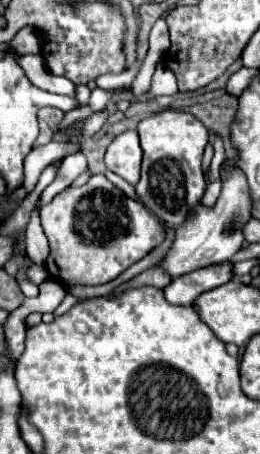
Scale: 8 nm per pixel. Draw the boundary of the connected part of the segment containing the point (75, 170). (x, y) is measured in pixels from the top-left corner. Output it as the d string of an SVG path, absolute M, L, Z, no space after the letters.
M75 153L75 155L69 155L63 159L63 165L55 177L55 181L45 187L45 191L41 193L41 201L39 201L39 209L43 205L47 205L57 193L61 193L63 189L67 189L83 171L87 169L87 157L83 153Z

